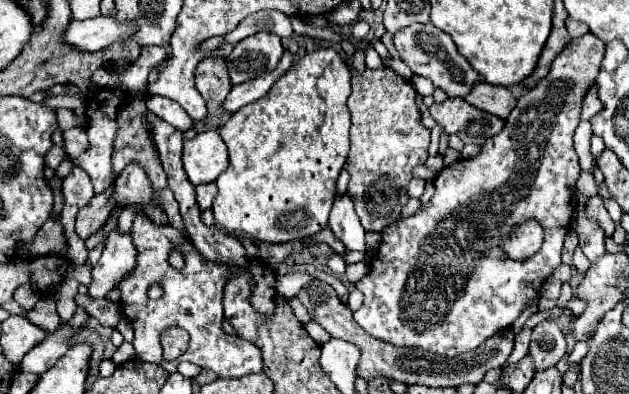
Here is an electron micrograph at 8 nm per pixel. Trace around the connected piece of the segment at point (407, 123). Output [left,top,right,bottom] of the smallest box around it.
[348,68,430,232]

